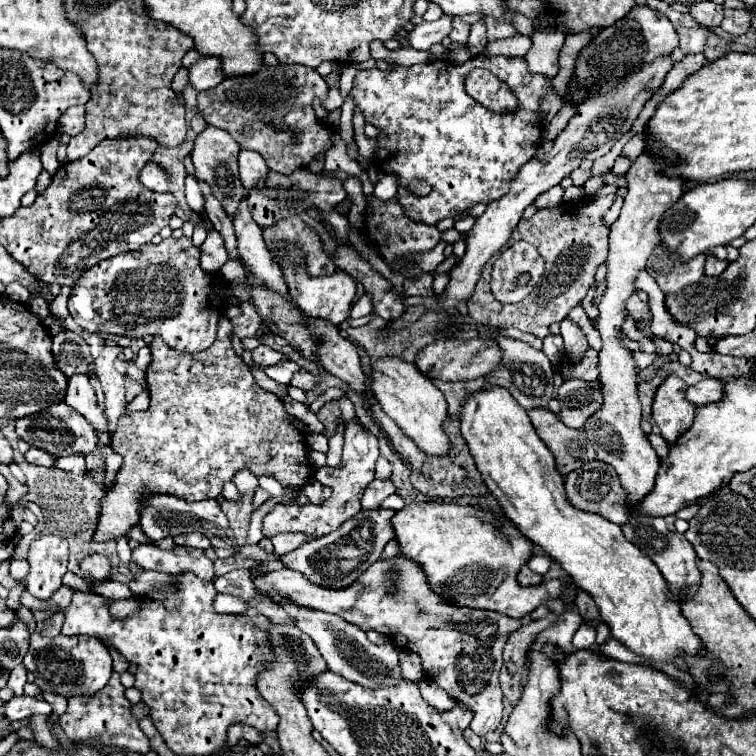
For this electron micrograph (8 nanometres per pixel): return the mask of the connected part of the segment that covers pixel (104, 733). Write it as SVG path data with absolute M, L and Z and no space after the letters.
M113 672L109 684L97 696L77 696L69 698L69 706L61 716L61 728L73 742L101 742L103 746L113 746L119 750L147 754L149 738L139 728L137 720L131 714L131 702L125 698L125 686L119 680L119 674Z

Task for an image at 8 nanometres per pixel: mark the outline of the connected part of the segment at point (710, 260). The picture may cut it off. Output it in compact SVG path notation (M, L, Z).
M709 254L705 260L705 276L719 276L727 264L729 264L727 260L717 260Z

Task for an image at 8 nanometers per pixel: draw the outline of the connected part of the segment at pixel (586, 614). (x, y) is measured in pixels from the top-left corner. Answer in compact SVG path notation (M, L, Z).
M579 590L579 592L577 592L575 606L577 606L577 610L579 610L579 614L583 616L583 620L585 620L585 622L599 620L599 608L597 608L595 600L593 600L585 590Z

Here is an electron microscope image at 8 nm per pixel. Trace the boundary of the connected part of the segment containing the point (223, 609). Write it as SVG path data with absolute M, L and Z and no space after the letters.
M217 594L213 606L215 606L215 612L221 612L221 614L243 614L247 610L241 598L235 598L229 594Z

